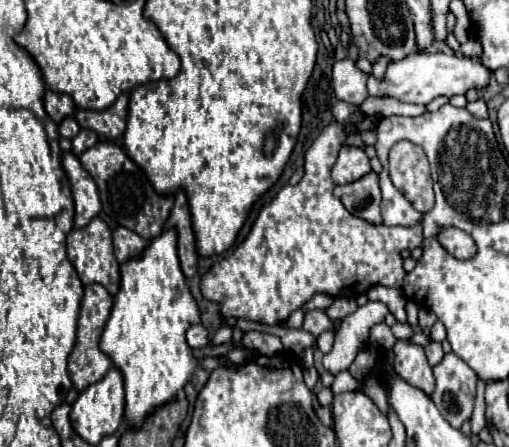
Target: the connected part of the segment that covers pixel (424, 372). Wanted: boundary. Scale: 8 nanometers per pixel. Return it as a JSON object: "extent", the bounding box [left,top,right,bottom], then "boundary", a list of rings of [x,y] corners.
{"extent":[394,341,434,397],"boundary":[[[398,341],[394,345],[394,353],[396,375],[410,383],[412,387],[422,389],[430,397],[434,391],[434,375],[432,367],[424,357],[424,349],[420,345],[408,345],[408,341]]]}

